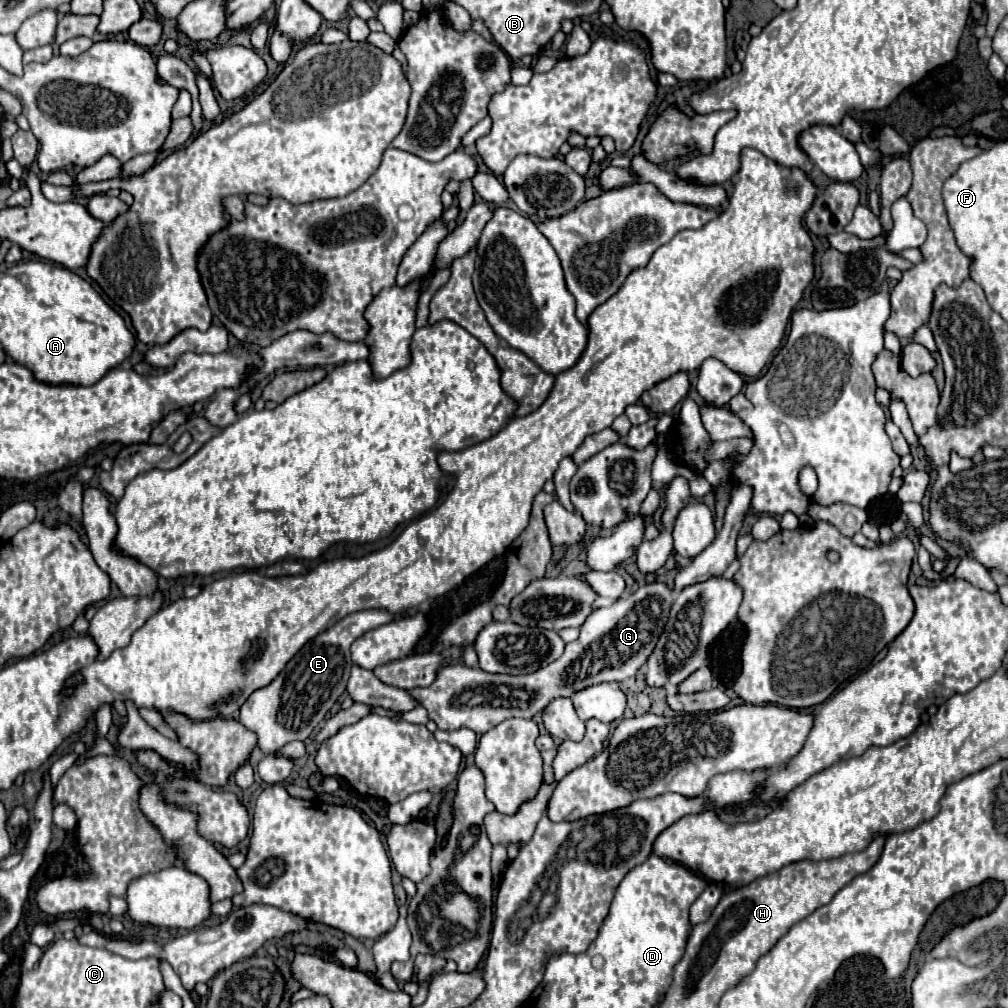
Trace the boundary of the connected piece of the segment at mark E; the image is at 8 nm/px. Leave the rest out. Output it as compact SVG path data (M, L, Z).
M382 608L352 612L346 618L342 618L336 626L306 642L302 650L276 676L276 680L270 686L256 690L240 708L240 724L244 724L248 730L256 734L256 746L264 754L274 754L292 740L306 740L346 690L346 682L350 676L350 644L364 632L408 614L408 610L404 610L402 614L392 614Z

